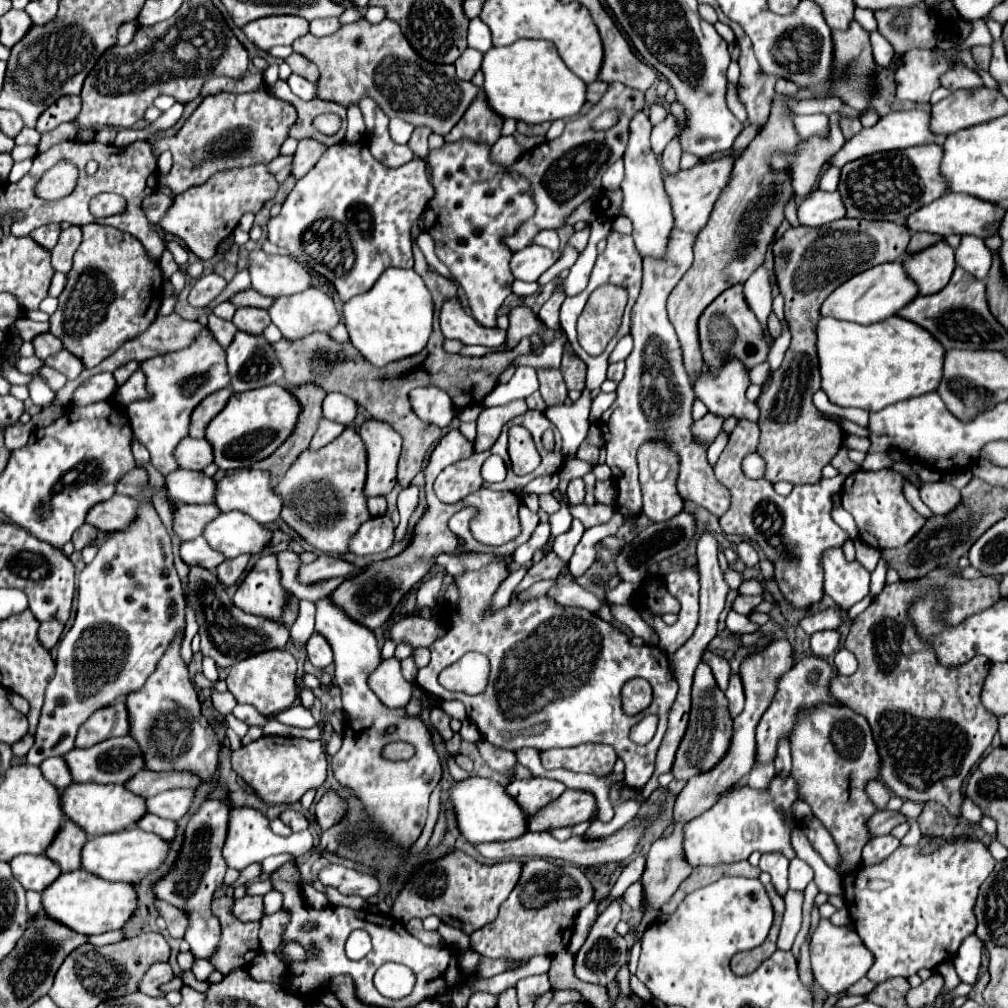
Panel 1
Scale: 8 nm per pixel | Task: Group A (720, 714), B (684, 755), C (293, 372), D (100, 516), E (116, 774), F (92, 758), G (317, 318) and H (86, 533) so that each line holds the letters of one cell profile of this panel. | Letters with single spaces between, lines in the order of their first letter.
A B
C
D
E F
G
H

